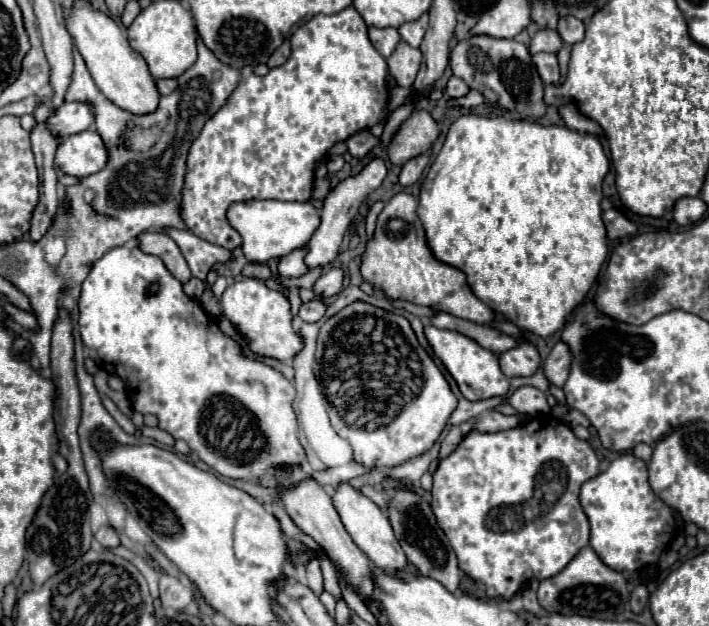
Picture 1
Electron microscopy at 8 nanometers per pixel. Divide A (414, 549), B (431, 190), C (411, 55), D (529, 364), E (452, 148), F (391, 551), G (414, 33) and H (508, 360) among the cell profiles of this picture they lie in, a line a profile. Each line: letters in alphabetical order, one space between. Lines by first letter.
A
B E
C
D H
F
G

